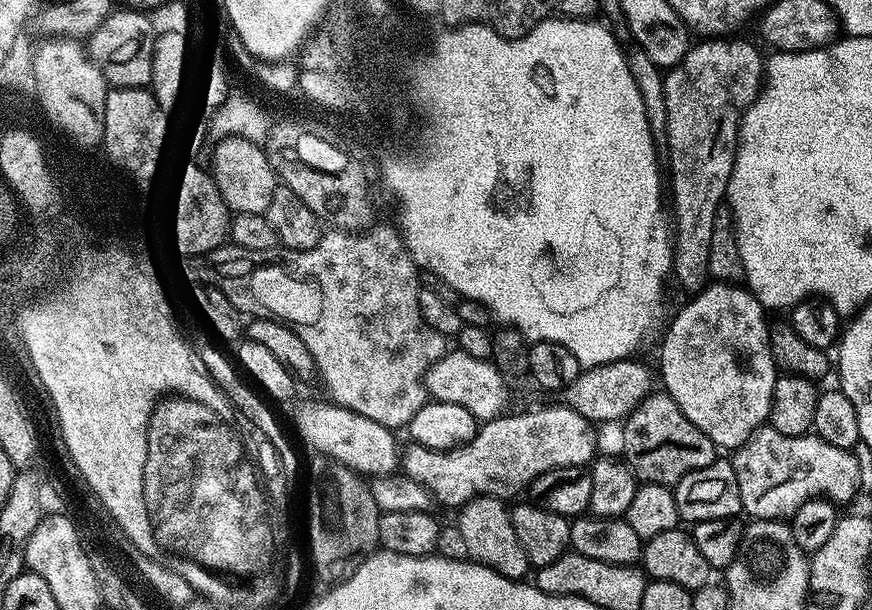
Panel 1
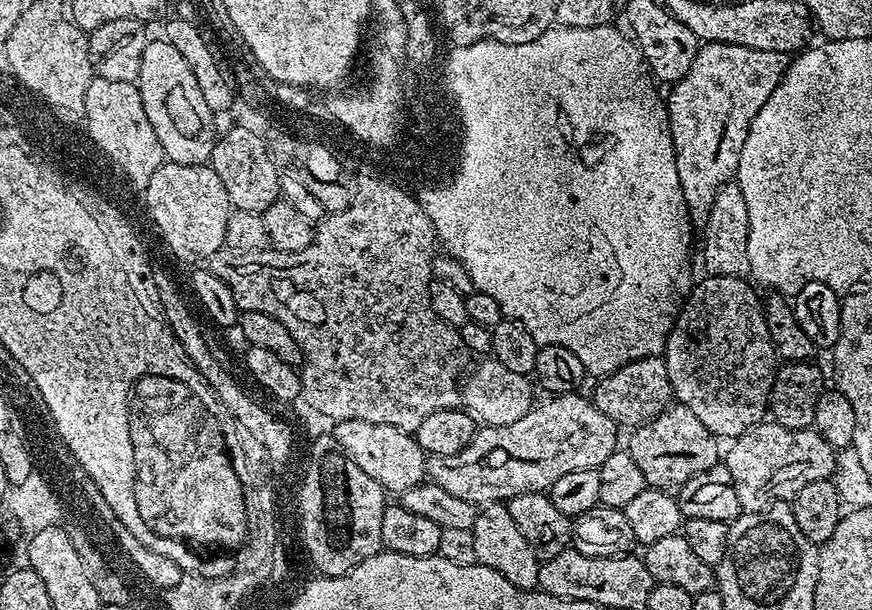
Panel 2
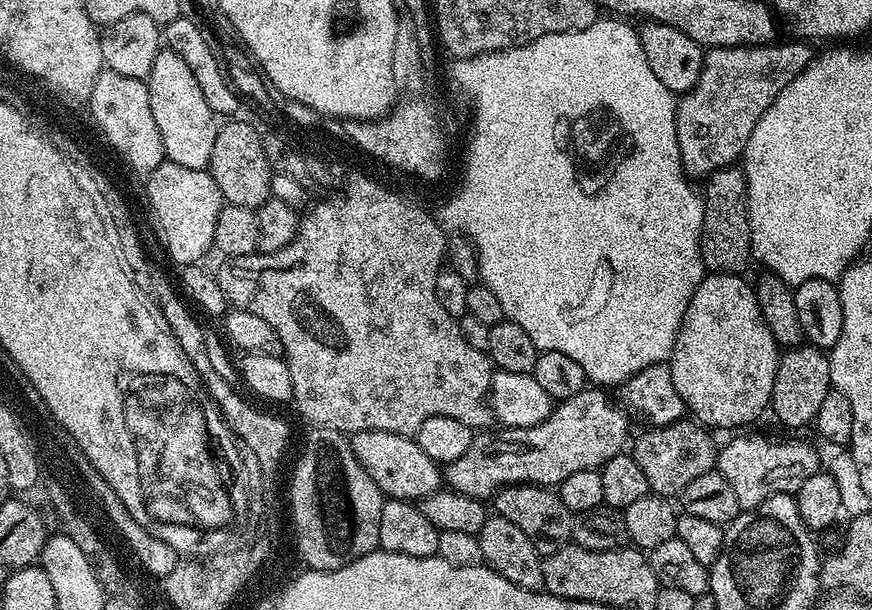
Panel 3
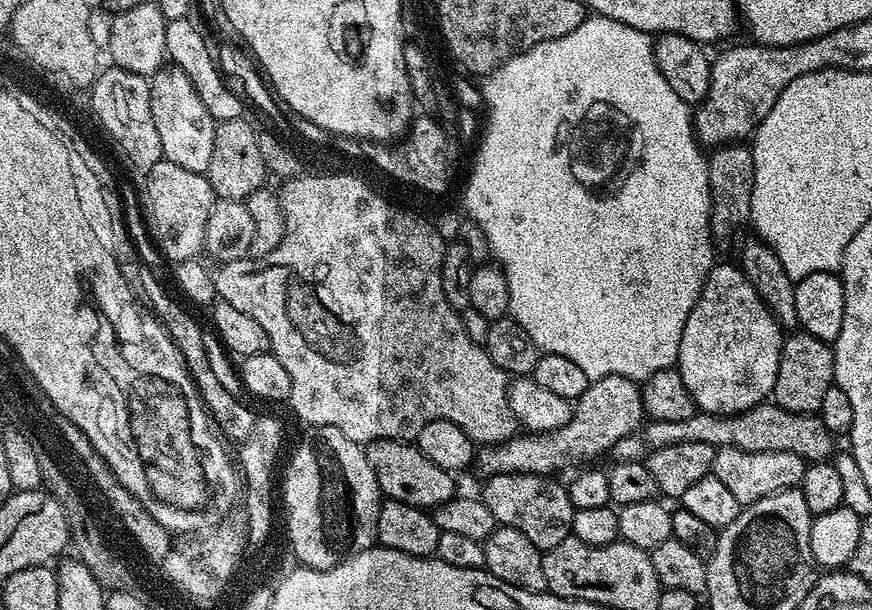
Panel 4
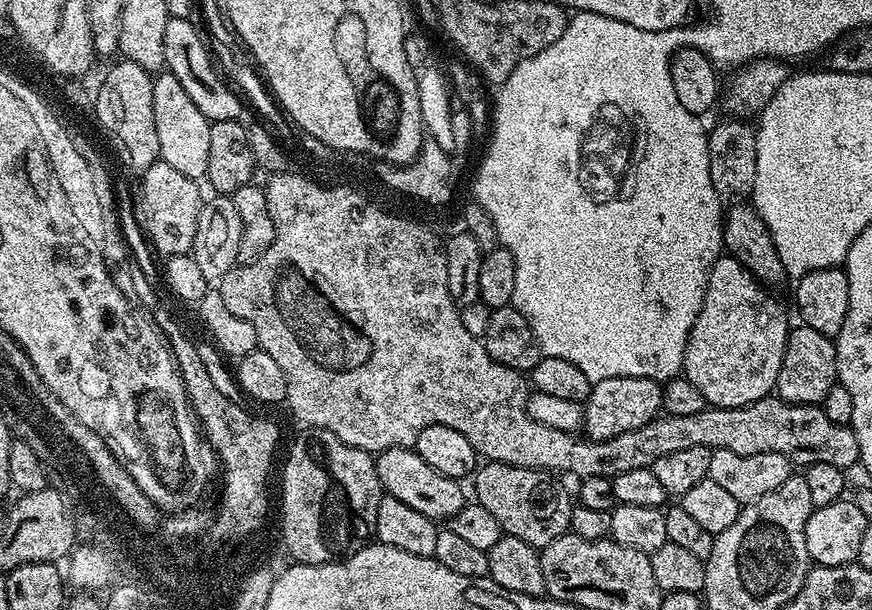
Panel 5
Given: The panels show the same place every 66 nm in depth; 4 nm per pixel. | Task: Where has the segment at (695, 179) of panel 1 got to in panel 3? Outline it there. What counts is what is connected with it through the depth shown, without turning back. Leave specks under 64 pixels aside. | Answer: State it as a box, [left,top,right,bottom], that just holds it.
[676,43,814,178]

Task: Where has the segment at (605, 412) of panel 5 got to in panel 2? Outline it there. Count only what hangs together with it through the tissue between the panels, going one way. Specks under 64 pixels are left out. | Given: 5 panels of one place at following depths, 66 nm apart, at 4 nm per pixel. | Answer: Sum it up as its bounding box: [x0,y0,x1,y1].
[426,391,618,506]

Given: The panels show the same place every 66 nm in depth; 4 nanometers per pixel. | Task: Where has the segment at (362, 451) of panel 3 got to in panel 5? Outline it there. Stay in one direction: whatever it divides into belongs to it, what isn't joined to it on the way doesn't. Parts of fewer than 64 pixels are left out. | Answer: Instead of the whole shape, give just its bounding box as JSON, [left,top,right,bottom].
[375,448,466,522]

